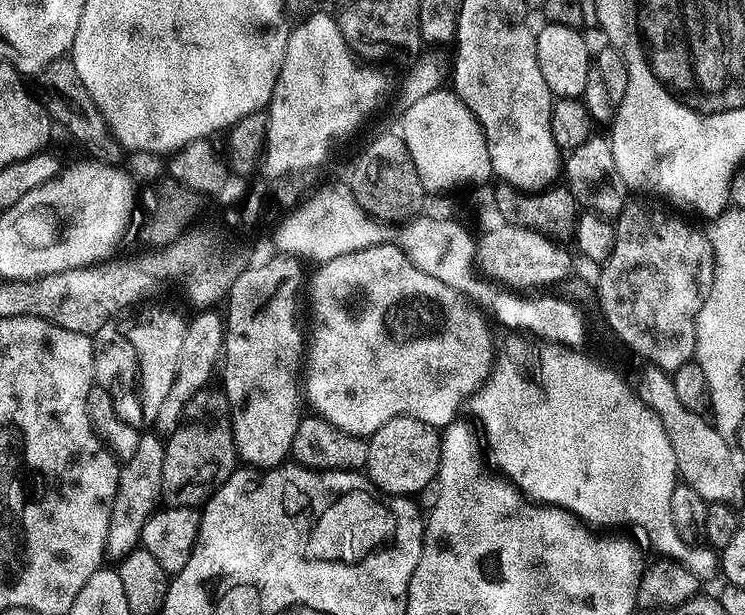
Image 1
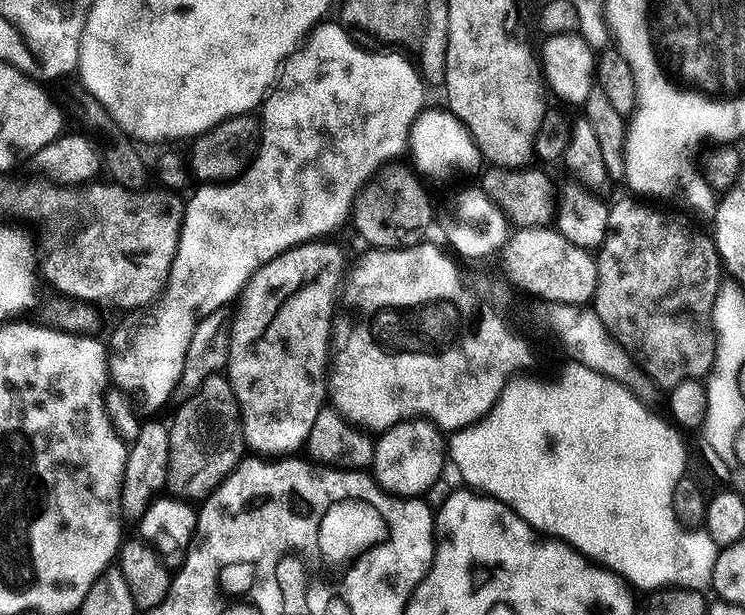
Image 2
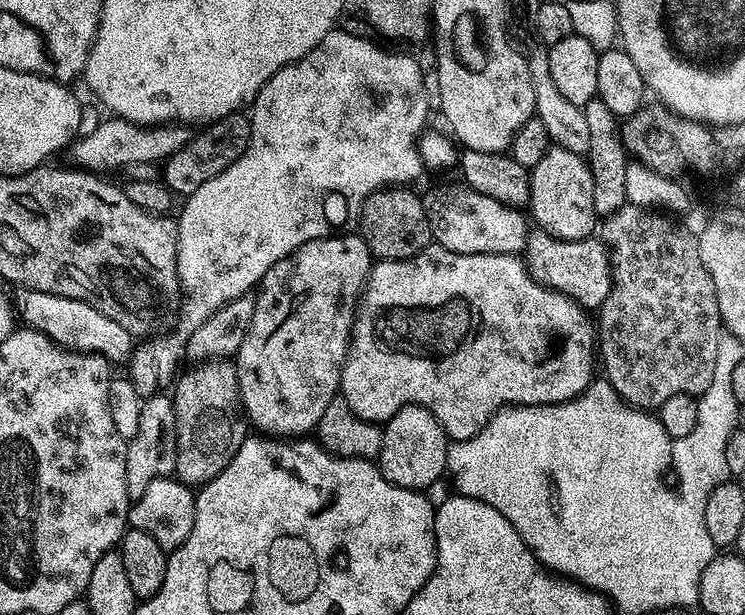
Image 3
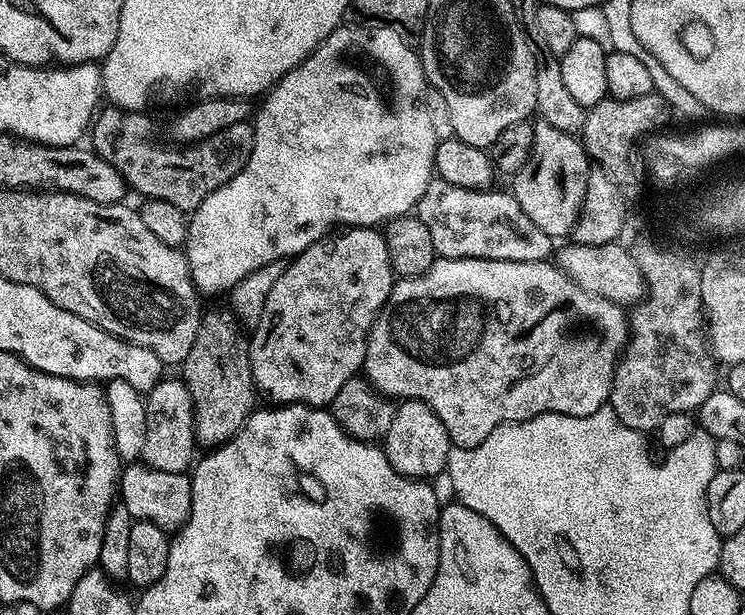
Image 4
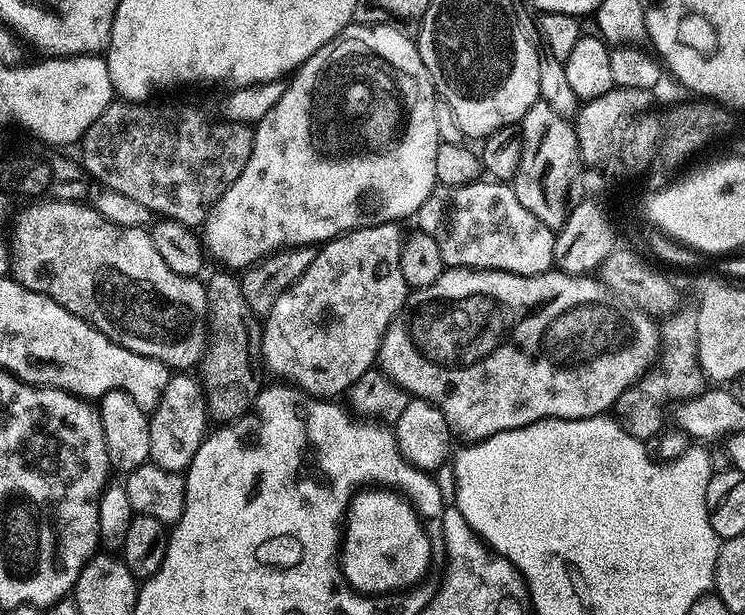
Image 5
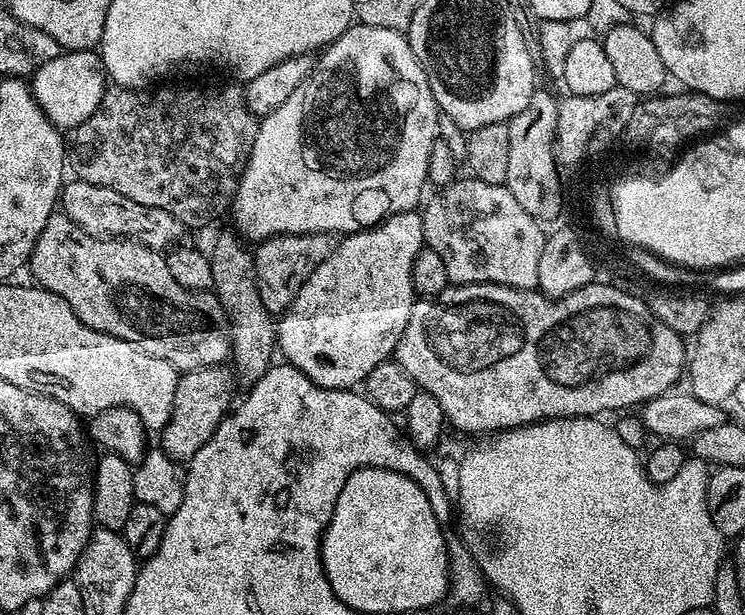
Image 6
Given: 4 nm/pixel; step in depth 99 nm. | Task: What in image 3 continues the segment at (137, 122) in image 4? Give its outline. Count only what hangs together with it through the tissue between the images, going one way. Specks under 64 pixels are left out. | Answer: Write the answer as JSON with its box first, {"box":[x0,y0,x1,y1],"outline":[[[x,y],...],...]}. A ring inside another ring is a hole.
{"box":[162,114,252,198],"outline":[[[233,114],[224,116],[221,120],[209,123],[205,132],[197,131],[192,140],[178,154],[174,154],[168,160],[163,161],[164,179],[162,184],[169,192],[177,197],[186,198],[198,190],[198,186],[203,186],[210,182],[210,178],[218,178],[226,166],[238,162],[250,142],[252,125],[249,117],[244,114]]]}

